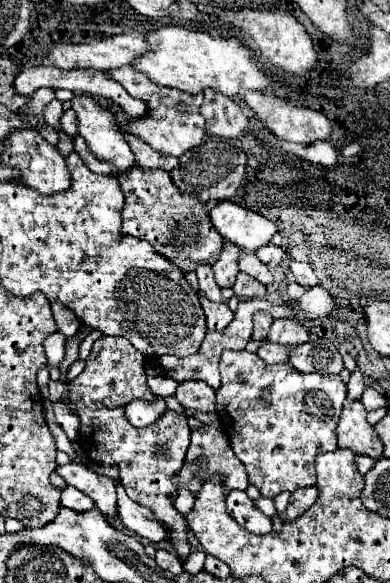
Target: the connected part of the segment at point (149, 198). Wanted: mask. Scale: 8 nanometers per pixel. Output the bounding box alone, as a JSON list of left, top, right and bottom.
[118,165,224,275]

